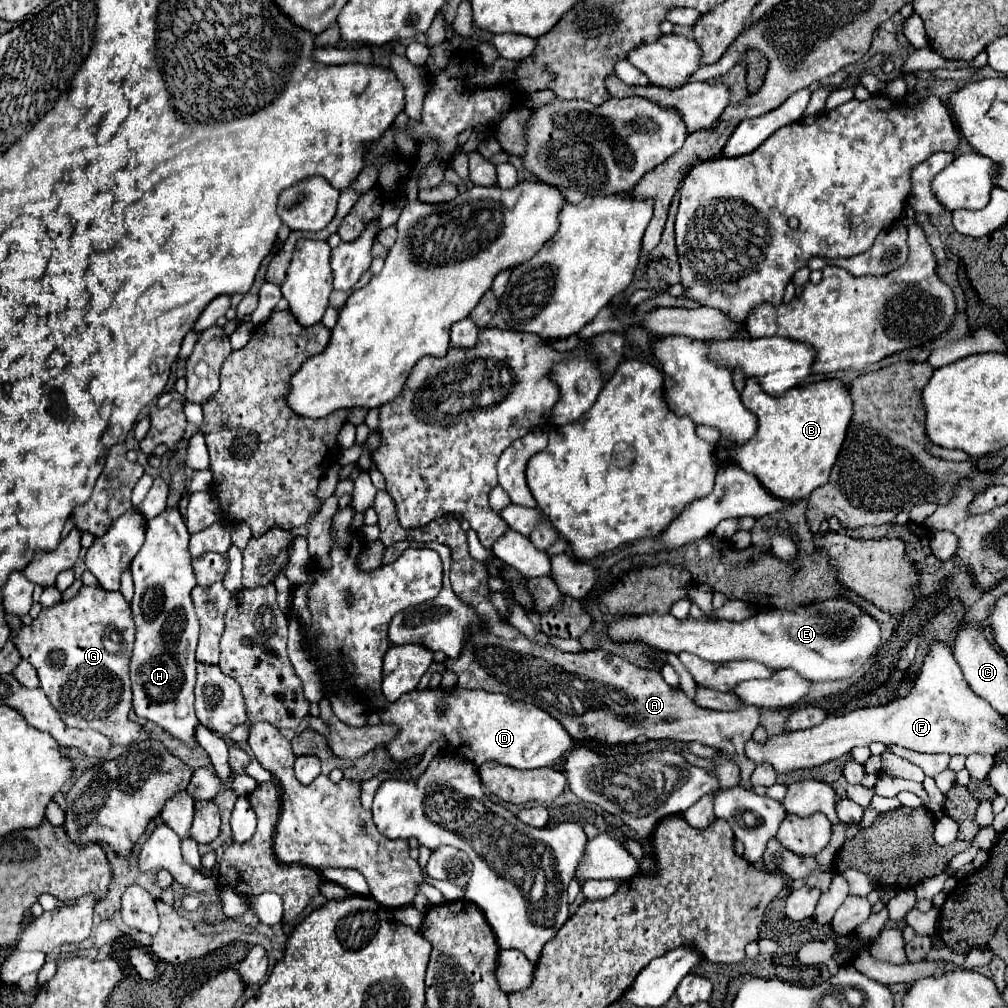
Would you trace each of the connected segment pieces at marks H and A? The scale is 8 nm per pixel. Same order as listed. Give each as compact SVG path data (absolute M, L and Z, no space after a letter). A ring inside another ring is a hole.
M167 508L147 522L145 544L133 558L131 572L135 582L131 610L137 626L137 640L129 664L133 708L137 716L155 722L187 746L195 746L197 716L193 708L193 688L197 676L195 648L199 622L191 602L191 590L197 586L197 580L191 568L189 532L177 508Z
M379 490L373 504L379 516L379 540L385 546L391 546L399 540L431 542L437 540L451 550L451 584L459 600L469 604L479 616L479 624L469 628L467 644L459 658L447 658L445 670L457 674L457 686L467 690L485 690L485 692L503 692L513 700L531 702L555 716L567 732L577 740L597 740L615 744L633 742L637 736L647 736L649 740L681 740L681 742L701 742L713 748L719 748L735 764L739 764L741 778L739 786L751 790L751 772L755 764L745 756L745 742L751 740L753 730L759 726L759 708L741 706L735 712L715 712L697 706L691 702L683 690L669 688L659 670L637 668L635 664L613 656L605 650L591 652L563 652L549 644L537 644L515 626L503 624L499 612L489 600L489 572L485 564L473 560L467 548L467 536L459 526L455 516L443 516L431 524L415 530L401 528L395 502L385 490Z

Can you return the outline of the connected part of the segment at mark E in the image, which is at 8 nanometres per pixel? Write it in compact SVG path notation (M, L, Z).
M825 600L817 602L805 608L799 608L797 612L785 612L785 610L761 610L757 616L743 620L743 622L731 622L731 620L717 620L717 618L685 618L677 620L673 614L647 614L647 616L631 616L617 622L611 622L607 628L607 638L615 644L625 642L643 642L651 648L663 650L663 652L691 652L703 660L709 662L729 662L729 660L759 660L771 668L793 668L801 676L805 676L811 682L825 682L825 680L837 680L837 678L849 678L853 676L877 650L881 640L879 622L863 612L857 604L849 600Z

